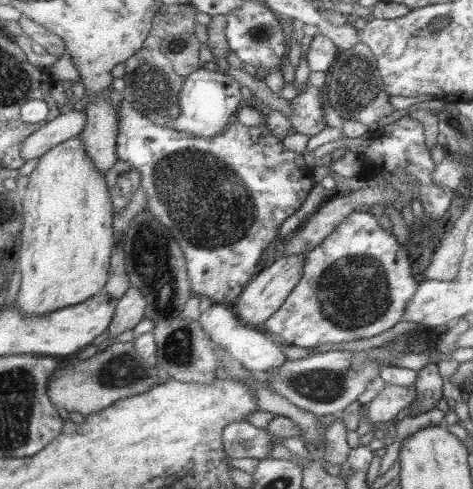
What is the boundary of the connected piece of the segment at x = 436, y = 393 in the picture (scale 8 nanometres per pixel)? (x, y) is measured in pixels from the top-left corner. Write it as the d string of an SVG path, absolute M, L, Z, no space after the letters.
M428 363L418 370L414 384L417 394L415 401L418 403L409 416L417 416L434 409L438 401L446 395L445 382L446 377L439 373L439 365L436 363Z

